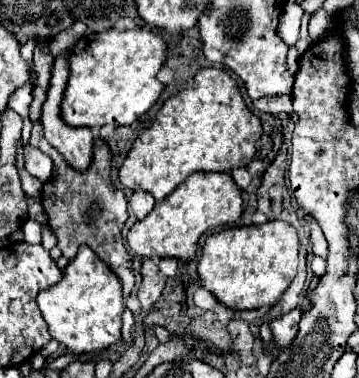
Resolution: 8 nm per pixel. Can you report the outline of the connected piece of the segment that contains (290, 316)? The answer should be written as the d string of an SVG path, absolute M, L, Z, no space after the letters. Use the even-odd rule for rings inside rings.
M294 308L288 314L284 314L284 316L280 316L280 318L276 318L276 320L270 322L270 328L272 328L274 342L276 342L276 348L278 350L284 350L296 338L300 316L302 316L300 308Z

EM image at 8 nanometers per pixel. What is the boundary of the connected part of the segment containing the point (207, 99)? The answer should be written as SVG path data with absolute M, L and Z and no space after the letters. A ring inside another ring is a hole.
M202 68L194 76L194 84L180 94L168 98L154 124L136 138L128 158L120 168L120 182L130 190L144 190L154 194L156 200L166 198L178 184L182 184L192 172L232 172L234 168L248 166L256 154L256 142L262 136L260 118L248 110L240 94L238 82L220 68Z

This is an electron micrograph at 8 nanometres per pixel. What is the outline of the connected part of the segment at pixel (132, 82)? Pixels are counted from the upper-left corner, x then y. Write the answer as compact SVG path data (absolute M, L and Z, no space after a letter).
M146 26L134 30L104 30L88 34L70 50L70 78L62 100L62 118L70 126L100 128L106 124L131 125L152 108L164 92L156 78L166 60L166 42Z

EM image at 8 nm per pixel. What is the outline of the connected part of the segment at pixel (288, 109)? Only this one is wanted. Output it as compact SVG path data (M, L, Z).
M288 94L282 96L266 96L260 100L254 100L254 108L258 112L268 112L268 114L292 114L292 98Z

